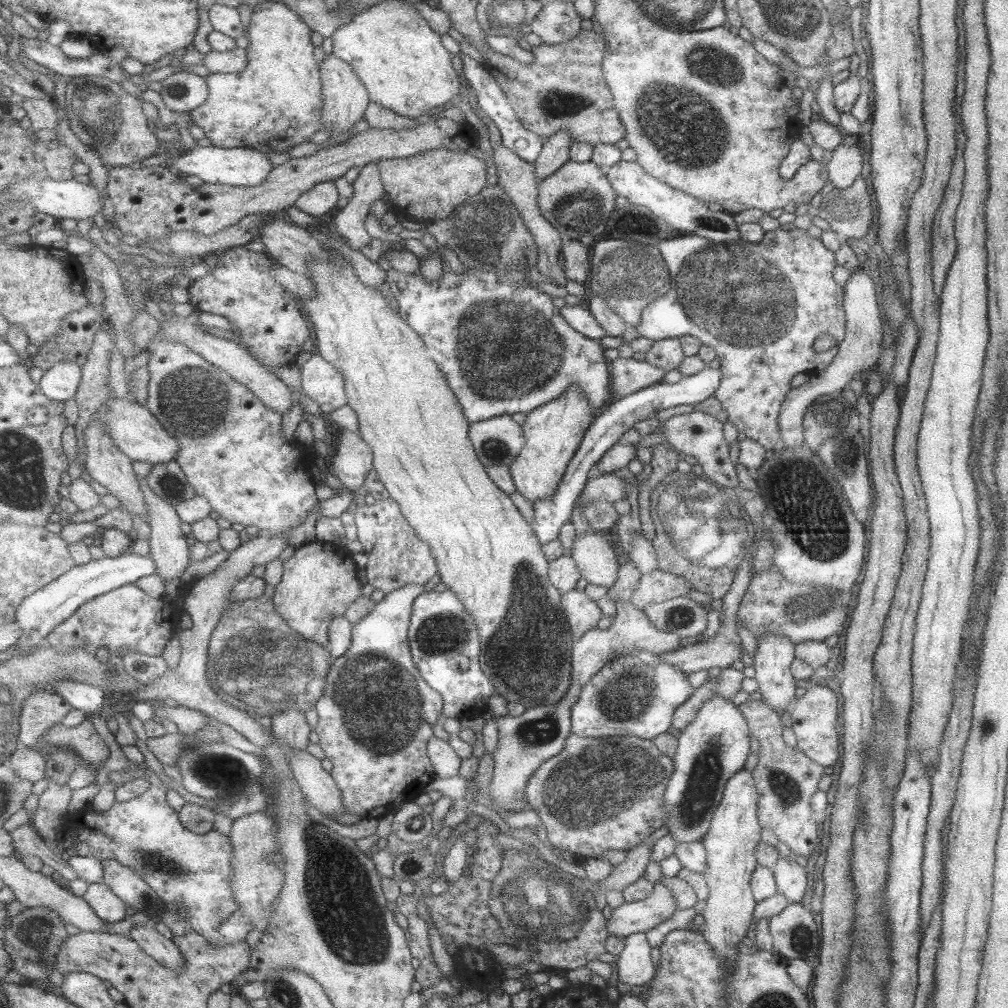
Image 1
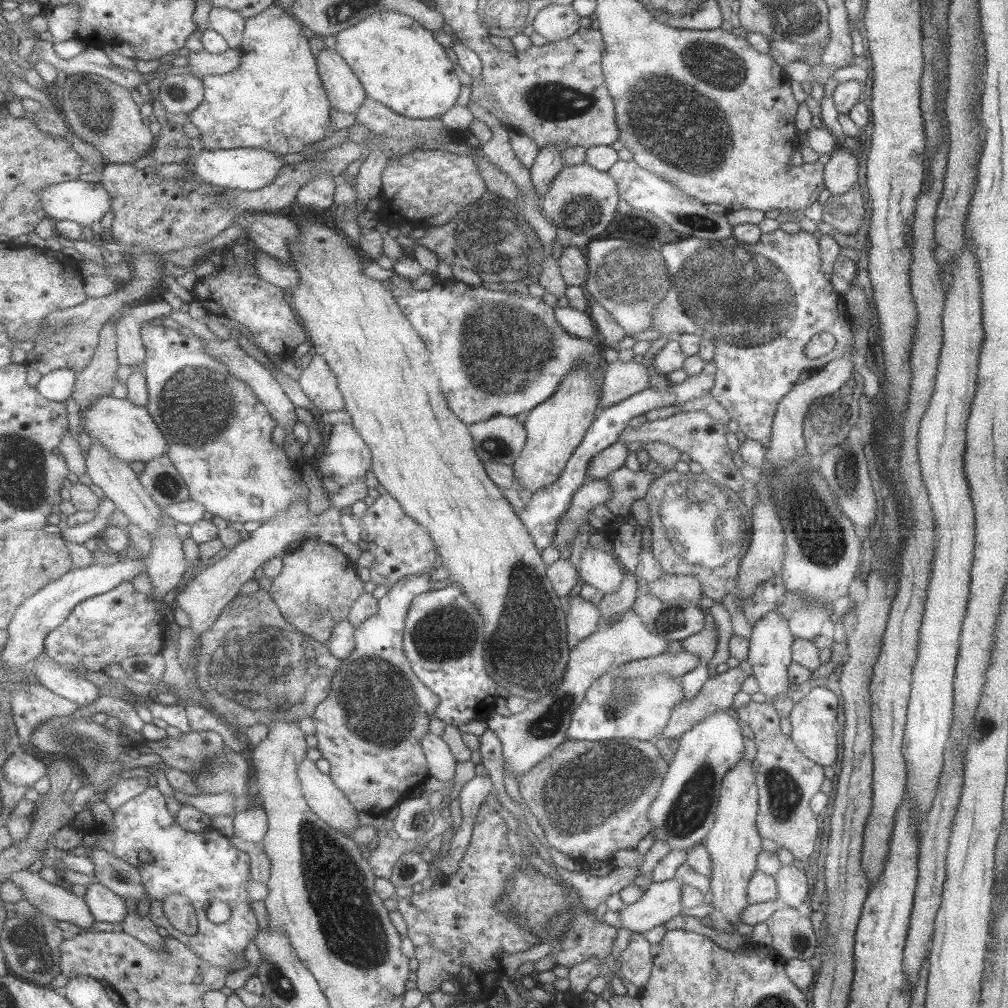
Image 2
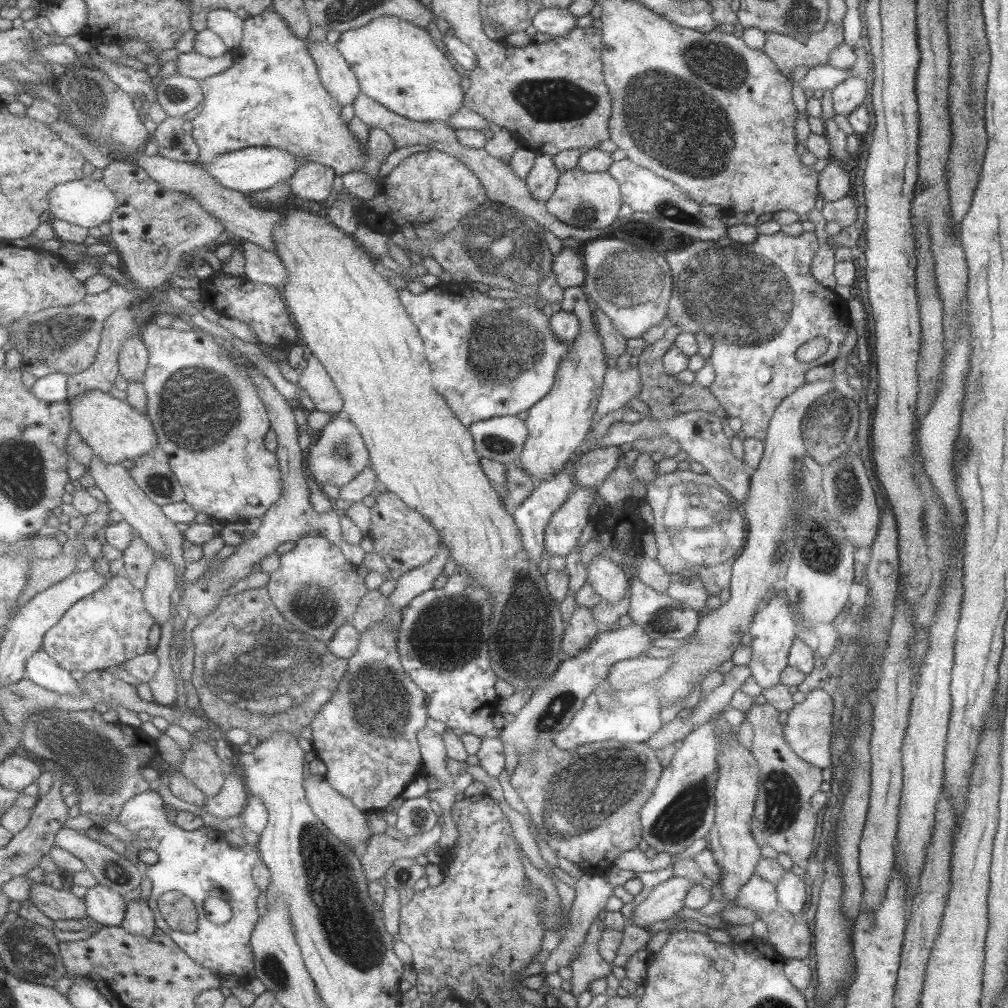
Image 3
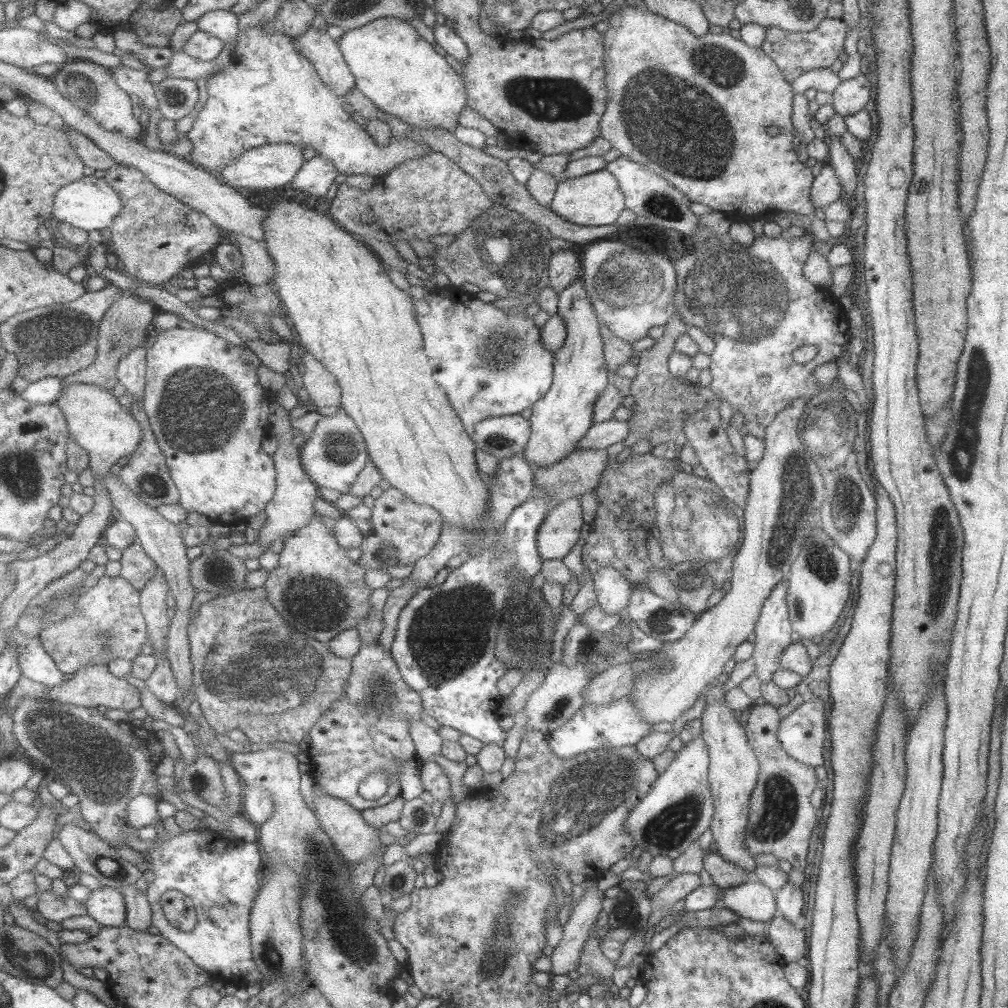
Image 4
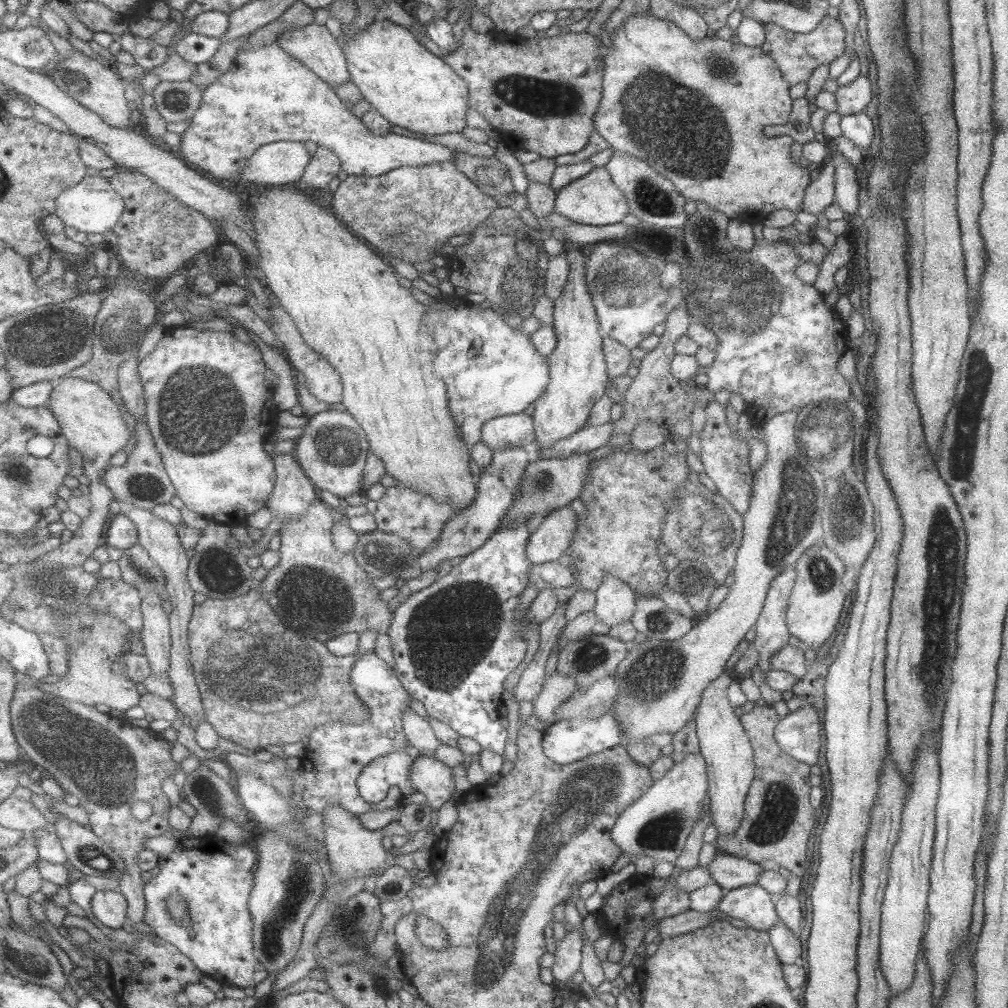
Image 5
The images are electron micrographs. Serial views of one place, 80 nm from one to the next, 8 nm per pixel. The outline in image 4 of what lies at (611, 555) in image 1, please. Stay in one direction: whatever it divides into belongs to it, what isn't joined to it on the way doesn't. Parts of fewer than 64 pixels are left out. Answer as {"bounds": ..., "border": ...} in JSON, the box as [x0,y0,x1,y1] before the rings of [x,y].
{"bounds":[592,566,633,614],"border":[[[602,566],[592,577],[597,604],[605,614],[625,610],[633,584],[610,566]]]}

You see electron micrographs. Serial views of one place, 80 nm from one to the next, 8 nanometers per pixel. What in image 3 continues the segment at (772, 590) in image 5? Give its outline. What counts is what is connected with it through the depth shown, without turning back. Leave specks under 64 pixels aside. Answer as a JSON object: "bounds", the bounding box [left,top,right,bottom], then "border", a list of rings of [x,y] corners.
{"bounds":[745,591,798,688],"border":[[[777,591],[770,601],[763,607],[756,609],[749,634],[752,636],[750,642],[751,656],[745,669],[757,681],[762,688],[771,688],[779,683],[779,673],[782,668],[787,667],[787,655],[792,640],[798,636],[796,622],[792,618],[791,610],[786,605],[784,591]]]}

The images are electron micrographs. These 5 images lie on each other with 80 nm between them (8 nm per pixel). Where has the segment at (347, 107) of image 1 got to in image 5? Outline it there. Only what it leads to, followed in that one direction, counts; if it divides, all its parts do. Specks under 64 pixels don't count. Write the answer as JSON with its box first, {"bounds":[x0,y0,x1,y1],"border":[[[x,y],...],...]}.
{"bounds":[276,21,352,85],"border":[[[313,21],[311,24],[282,32],[276,42],[279,42],[293,58],[304,63],[305,66],[317,73],[325,82],[335,85],[343,85],[344,82],[352,80],[352,74],[348,68],[348,55],[345,54],[341,40],[328,26]]]}

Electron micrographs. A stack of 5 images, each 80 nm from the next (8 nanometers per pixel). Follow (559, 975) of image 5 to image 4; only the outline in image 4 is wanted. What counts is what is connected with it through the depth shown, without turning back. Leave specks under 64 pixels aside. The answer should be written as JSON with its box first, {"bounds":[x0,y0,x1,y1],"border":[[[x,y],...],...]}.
{"bounds":[551,876,603,975],"border":[[[598,876],[589,877],[584,880],[583,888],[585,894],[581,899],[577,899],[577,904],[569,913],[567,922],[562,926],[562,935],[559,943],[554,948],[554,952],[551,955],[551,975],[555,974],[567,974],[571,970],[577,970],[580,963],[580,954],[584,948],[584,944],[588,939],[588,933],[590,932],[591,926],[597,920],[597,914],[601,912],[600,904],[603,898],[603,892],[597,893],[597,884],[595,888],[587,888],[587,883],[595,882]]]}

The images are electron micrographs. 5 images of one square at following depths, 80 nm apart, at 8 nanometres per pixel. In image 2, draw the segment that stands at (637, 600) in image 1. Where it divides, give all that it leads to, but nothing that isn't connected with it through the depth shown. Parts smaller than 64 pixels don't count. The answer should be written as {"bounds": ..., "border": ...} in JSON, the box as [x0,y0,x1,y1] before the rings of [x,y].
{"bounds":[646,573,704,606],"border":[[[663,573],[659,580],[646,583],[646,592],[662,601],[681,600],[692,602],[698,606],[701,597],[704,595],[693,575],[675,575]]]}

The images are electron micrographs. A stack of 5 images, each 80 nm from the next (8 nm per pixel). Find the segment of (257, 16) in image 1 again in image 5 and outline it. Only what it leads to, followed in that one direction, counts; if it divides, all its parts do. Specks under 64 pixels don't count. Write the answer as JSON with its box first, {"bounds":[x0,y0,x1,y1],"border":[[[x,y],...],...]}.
{"bounds":[180,38,456,183],"border":[[[245,38],[233,66],[220,75],[204,90],[204,101],[190,120],[190,125],[181,134],[180,155],[189,166],[205,172],[211,178],[240,183],[239,175],[246,164],[262,146],[279,141],[312,140],[326,146],[342,160],[342,170],[349,175],[381,176],[403,166],[427,166],[434,162],[450,162],[456,158],[454,149],[443,144],[428,142],[388,132],[375,134],[359,116],[355,116],[341,100],[333,85],[325,82],[317,73],[293,58],[279,42],[269,46],[252,46]]]}

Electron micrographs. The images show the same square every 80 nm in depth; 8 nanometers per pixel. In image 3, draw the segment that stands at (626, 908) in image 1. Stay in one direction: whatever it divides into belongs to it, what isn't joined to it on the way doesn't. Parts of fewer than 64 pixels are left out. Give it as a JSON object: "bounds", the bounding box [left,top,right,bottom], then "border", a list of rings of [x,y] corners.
{"bounds":[632,875,693,928],"border":[[[676,875],[657,884],[645,900],[635,907],[632,923],[642,928],[643,924],[649,925],[675,916],[684,906],[685,895],[693,886],[693,882],[687,878]]]}

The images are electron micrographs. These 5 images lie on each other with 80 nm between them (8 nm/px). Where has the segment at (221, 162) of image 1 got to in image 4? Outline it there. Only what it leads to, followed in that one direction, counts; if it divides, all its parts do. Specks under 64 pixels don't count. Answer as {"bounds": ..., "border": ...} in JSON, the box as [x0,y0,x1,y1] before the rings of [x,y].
{"bounds":[221,142,306,190],"border":[[[280,142],[248,150],[241,158],[228,164],[221,172],[221,180],[232,187],[262,188],[271,190],[292,183],[306,163],[305,154],[298,144]]]}

